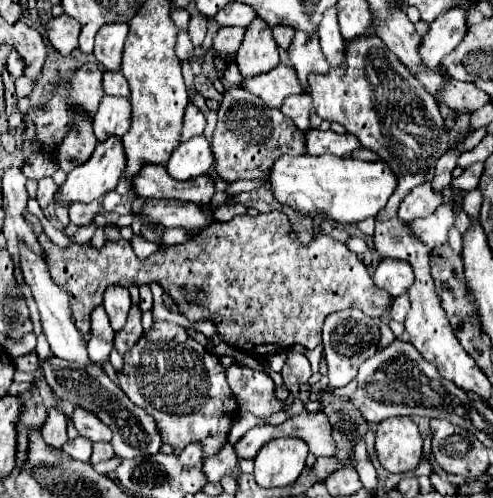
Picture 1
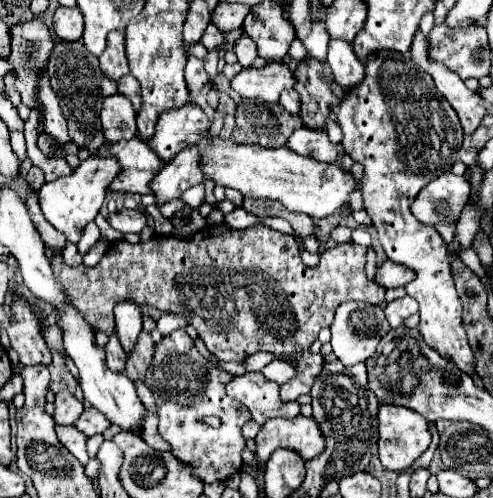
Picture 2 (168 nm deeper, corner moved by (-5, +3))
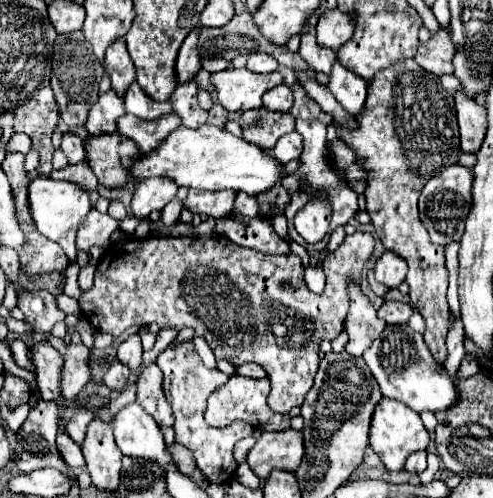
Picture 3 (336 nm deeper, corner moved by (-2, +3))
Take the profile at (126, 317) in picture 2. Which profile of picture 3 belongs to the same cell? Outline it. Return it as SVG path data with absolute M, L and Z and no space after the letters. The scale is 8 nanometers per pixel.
M139 335L127 337L117 347L117 359L121 363L129 365L129 369L139 369L141 367L141 355L143 355L143 347L141 347L141 337Z

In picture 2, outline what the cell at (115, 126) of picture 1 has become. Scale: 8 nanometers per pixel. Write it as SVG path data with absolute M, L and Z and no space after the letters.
M122 93L106 97L100 111L100 123L108 143L132 139L136 135L136 113L128 97L124 97Z

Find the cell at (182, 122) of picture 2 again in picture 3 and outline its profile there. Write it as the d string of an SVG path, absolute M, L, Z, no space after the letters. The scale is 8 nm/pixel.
M167 113L153 121L143 121L133 115L125 115L121 117L121 121L117 121L121 135L135 141L143 153L155 151L161 145L161 141L165 141L165 137L173 133L179 125L181 125L181 117L175 113Z

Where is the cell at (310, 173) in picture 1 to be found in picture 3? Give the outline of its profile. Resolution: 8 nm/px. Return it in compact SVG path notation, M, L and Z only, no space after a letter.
M209 123L197 129L181 125L161 143L159 149L155 149L153 153L145 153L143 157L137 159L137 165L133 165L135 179L169 177L177 181L177 185L189 189L191 187L207 191L233 189L233 191L245 191L247 195L253 197L281 183L287 175L289 173L285 171L285 165L279 163L273 155L241 137L235 137L227 129Z

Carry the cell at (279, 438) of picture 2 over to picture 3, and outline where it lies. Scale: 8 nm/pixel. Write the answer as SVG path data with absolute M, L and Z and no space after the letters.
M295 429L285 431L263 431L255 447L247 455L247 463L259 479L267 479L271 469L297 471L305 453L303 433Z

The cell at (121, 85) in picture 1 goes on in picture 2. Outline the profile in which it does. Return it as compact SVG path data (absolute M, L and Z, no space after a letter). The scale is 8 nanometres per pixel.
M126 75L118 81L118 91L132 101L134 111L138 113L140 111L140 83L132 75Z

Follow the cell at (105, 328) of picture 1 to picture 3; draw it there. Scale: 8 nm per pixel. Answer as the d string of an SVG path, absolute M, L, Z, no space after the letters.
M113 359L109 363L109 371L105 373L103 377L103 383L109 387L109 389L123 389L125 383L127 383L127 377L129 377L129 367L123 365L119 359Z

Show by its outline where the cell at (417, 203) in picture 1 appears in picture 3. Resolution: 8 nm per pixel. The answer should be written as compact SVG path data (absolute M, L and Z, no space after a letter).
M461 154L460 165L451 165L443 173L431 177L419 197L419 213L421 221L431 235L431 241L437 245L447 245L449 241L457 241L465 229L465 217L469 215L469 193L473 183L473 168L477 162L476 154Z

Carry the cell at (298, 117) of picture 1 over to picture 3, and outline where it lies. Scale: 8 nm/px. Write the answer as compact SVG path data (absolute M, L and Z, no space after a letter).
M277 85L269 93L265 93L263 105L271 111L289 111L293 107L293 93L287 85Z

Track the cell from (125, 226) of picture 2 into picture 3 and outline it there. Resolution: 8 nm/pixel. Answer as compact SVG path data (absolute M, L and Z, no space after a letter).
M93 209L89 217L85 217L85 221L81 223L81 229L77 231L77 249L89 251L89 247L93 245L105 247L105 237L109 237L117 229L119 229L117 219Z

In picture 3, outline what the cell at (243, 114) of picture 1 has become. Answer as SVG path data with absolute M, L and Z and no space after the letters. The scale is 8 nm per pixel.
M249 109L241 115L239 125L243 129L243 139L259 145L261 149L273 149L277 139L295 129L291 113L277 113L261 109Z

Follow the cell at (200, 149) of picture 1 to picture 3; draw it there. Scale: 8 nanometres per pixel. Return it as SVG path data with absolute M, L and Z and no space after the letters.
M167 177L135 181L131 213L135 217L147 217L151 211L161 211L171 199L175 199L179 185Z

